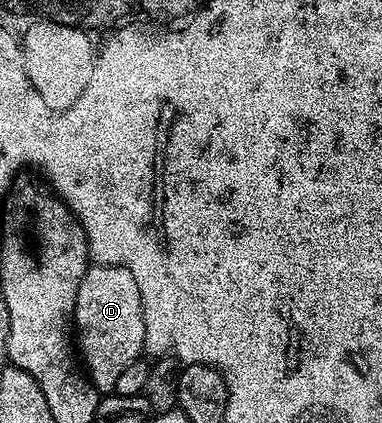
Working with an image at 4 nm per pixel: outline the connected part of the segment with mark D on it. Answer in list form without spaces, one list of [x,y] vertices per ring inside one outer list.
[[[88,265],[81,288],[77,288],[73,334],[86,377],[98,391],[114,391],[121,371],[144,353],[145,320],[133,272],[120,266]]]

